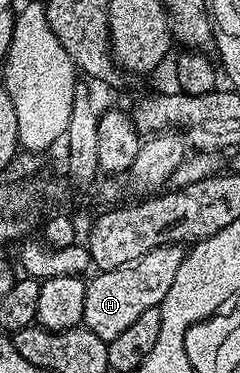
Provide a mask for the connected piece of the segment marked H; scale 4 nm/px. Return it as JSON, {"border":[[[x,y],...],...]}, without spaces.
{"border":[[[170,243],[145,253],[145,257],[137,257],[137,261],[129,261],[129,265],[121,265],[121,269],[92,274],[85,293],[82,326],[105,340],[118,337],[127,326],[137,321],[137,317],[141,317],[141,313],[145,313],[145,309],[153,309],[162,303],[177,278],[184,254],[180,244]]]}

